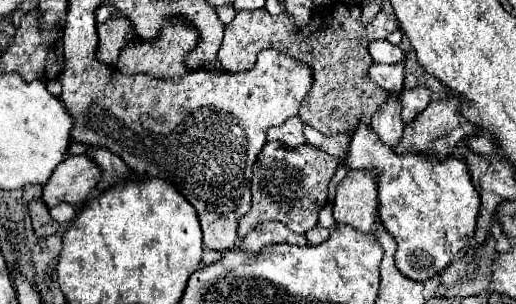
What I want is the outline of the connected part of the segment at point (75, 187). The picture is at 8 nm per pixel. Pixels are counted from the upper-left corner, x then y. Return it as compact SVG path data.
M86 155L66 157L52 173L50 181L42 187L42 201L48 207L60 203L80 205L94 191L100 181L100 169Z

